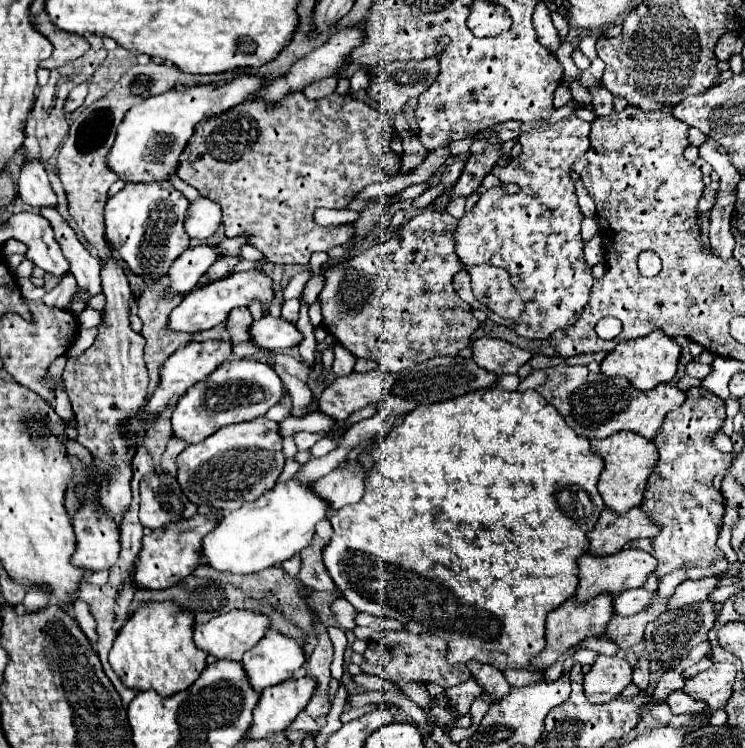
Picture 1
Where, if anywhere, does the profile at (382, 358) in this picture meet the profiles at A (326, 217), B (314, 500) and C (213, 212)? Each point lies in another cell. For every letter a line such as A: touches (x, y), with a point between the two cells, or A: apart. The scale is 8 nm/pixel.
A: apart
B: apart
C: apart

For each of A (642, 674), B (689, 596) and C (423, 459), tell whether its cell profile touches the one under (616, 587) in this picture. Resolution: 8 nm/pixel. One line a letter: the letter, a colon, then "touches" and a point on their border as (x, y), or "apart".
A: apart
B: apart
C: touches (579, 571)

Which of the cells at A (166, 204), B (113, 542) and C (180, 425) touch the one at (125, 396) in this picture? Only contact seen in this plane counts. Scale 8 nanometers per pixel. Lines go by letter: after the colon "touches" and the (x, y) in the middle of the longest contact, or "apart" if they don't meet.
A: touches (118, 259)
B: touches (106, 511)
C: apart

